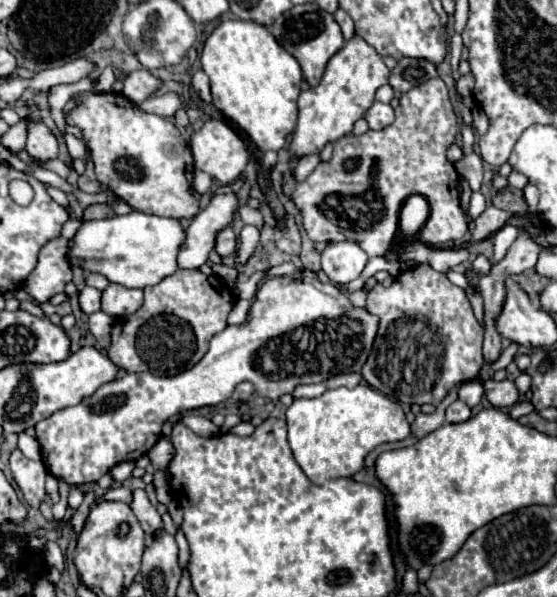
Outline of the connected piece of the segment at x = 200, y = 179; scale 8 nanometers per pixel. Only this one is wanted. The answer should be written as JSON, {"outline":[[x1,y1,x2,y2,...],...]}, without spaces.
{"outline":[[196,171,194,173,194,189,202,195,206,195,210,191,210,185,212,185,212,177,204,171]]}

